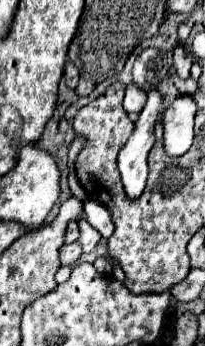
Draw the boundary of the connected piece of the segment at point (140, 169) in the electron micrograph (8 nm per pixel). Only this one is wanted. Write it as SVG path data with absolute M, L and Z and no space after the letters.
M153 88L149 92L147 104L135 122L135 132L119 152L119 172L121 182L129 198L141 196L147 180L147 154L155 144L155 122L163 108L163 96Z

